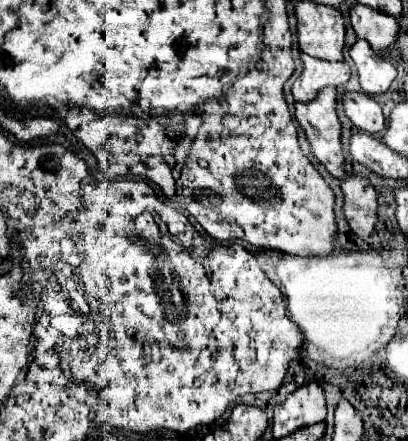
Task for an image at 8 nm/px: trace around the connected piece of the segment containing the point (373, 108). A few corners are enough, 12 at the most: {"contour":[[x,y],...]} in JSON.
{"contour":[[345,93],[343,111],[361,131],[381,133],[385,117],[371,95]]}

